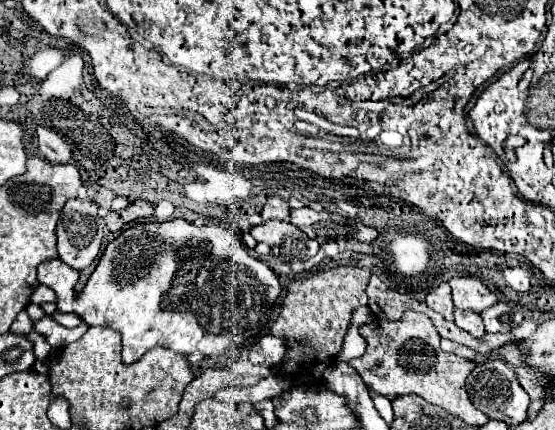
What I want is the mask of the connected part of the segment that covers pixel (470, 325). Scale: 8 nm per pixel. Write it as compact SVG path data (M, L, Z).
M455 310L455 324L463 330L467 330L469 334L473 334L475 338L481 338L485 334L485 326L483 320L477 312L473 310Z

